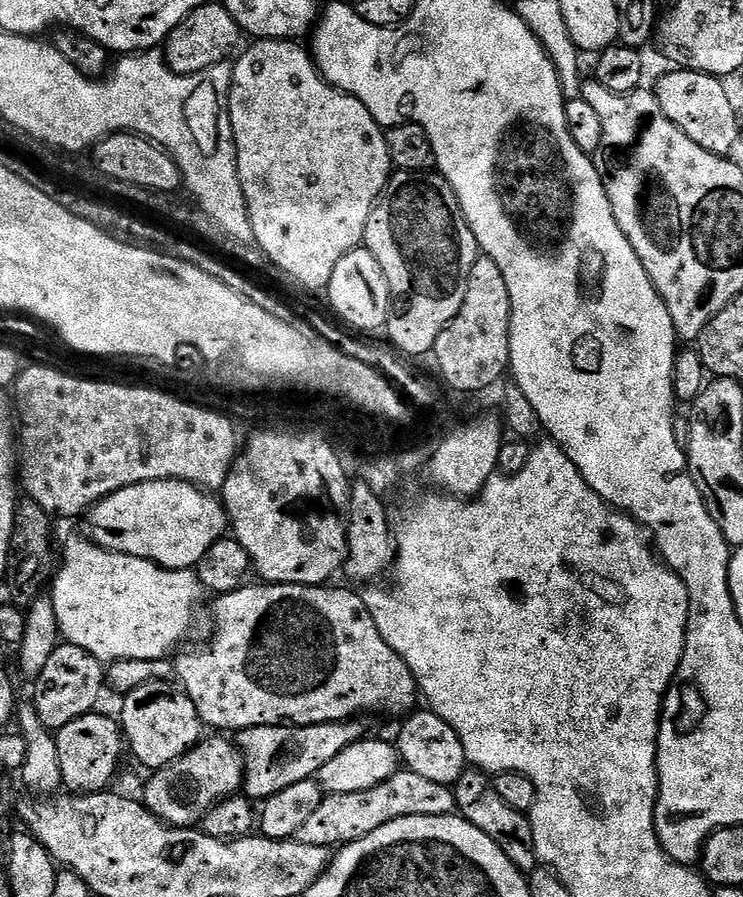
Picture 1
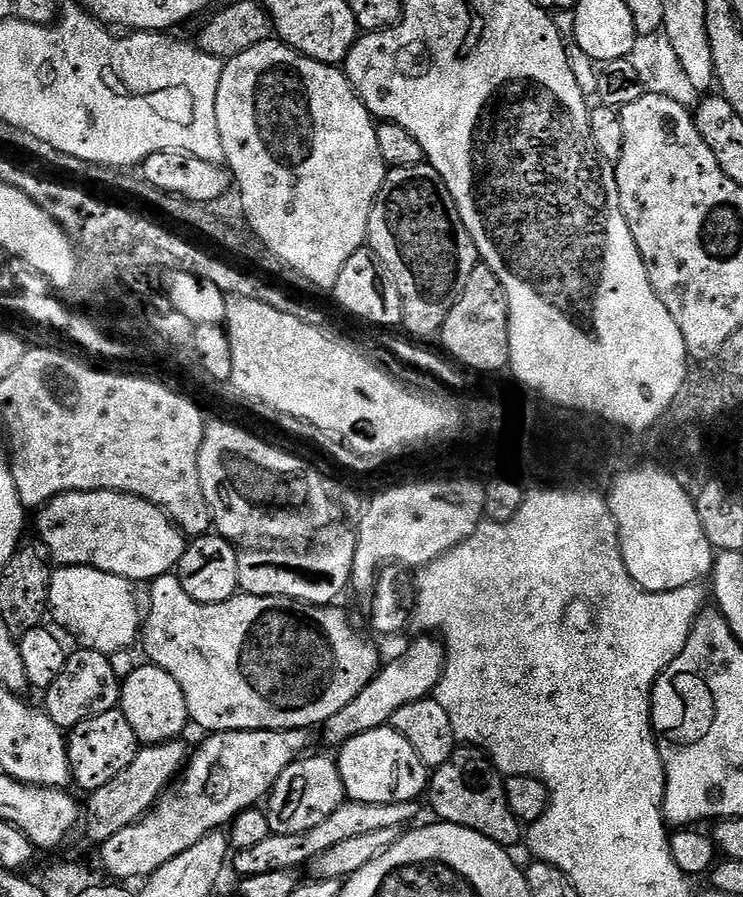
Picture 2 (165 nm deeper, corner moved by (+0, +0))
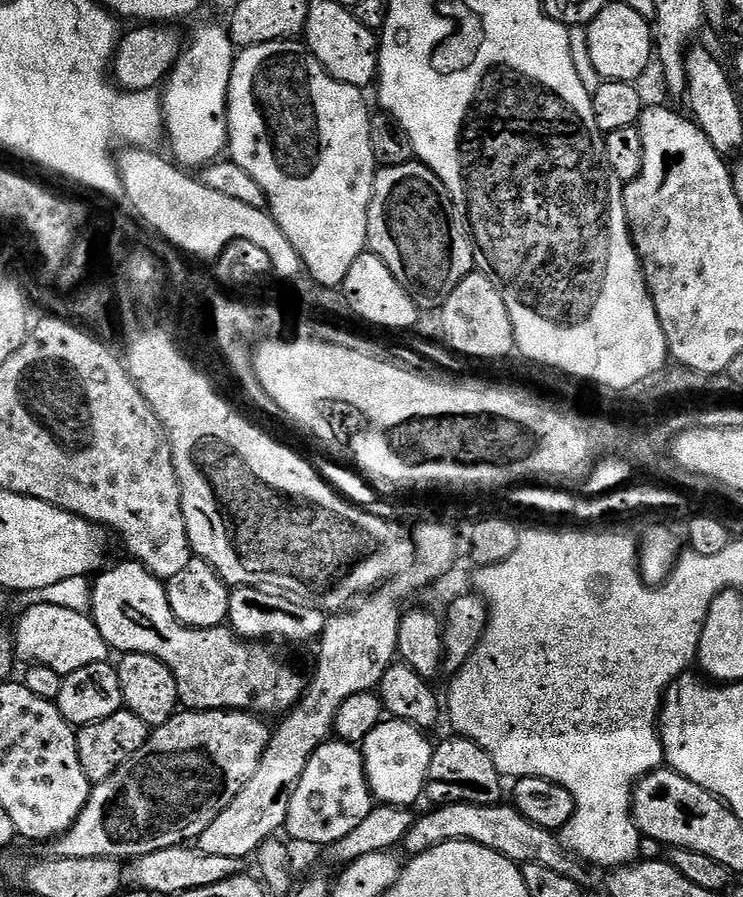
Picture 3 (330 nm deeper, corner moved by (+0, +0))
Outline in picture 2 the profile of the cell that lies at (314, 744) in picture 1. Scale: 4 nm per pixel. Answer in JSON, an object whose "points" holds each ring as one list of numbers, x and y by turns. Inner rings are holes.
{"points":[[420,634,416,641,401,656,385,663,372,681,346,706,346,710,338,710,334,718,323,725,324,740,333,746,344,744,358,734,366,734,366,730,378,730,391,725,394,713,402,710,402,706,410,706,410,702,427,700,435,693,438,682,444,677,446,647,443,639,432,634]]}

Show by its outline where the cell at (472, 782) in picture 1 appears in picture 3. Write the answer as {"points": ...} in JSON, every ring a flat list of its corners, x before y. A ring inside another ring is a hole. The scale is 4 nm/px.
{"points":[[459,734,453,737,453,740,437,743,432,749,428,781,424,787,424,796,429,800,427,803,432,806,454,802,470,802,478,806,501,803,506,796,506,784,500,771,494,766,490,754,486,754,482,746,478,746,472,740,464,739]]}

